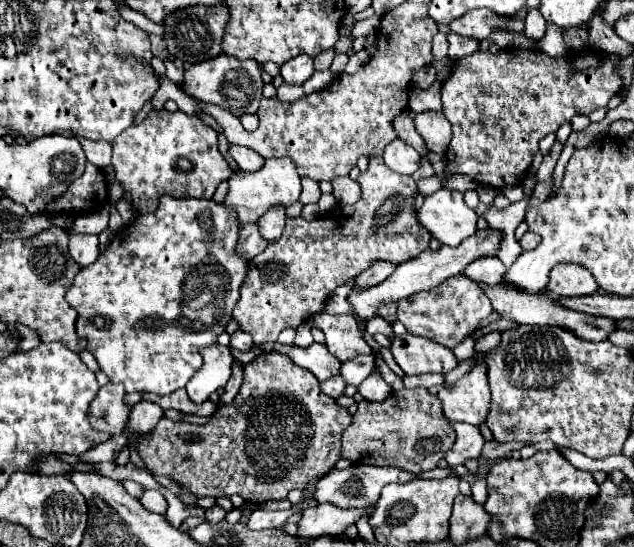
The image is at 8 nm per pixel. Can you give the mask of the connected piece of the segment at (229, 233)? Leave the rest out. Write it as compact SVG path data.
M160 198L154 214L140 214L126 226L92 266L84 266L74 278L66 300L78 312L76 330L88 340L88 352L98 360L110 382L122 382L126 392L170 394L184 388L200 370L200 346L216 342L232 320L238 290L248 274L248 260L236 254L240 222L228 206L198 198Z

